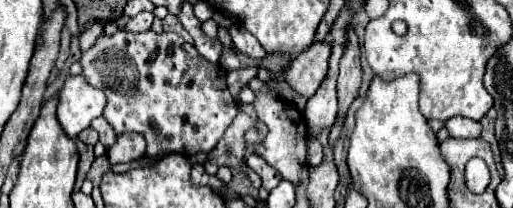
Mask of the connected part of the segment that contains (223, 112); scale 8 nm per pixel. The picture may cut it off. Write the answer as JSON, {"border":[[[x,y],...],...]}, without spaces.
{"border":[[[118,31],[110,37],[100,35],[98,41],[82,53],[80,65],[86,81],[94,87],[100,87],[106,95],[102,117],[118,135],[142,133],[148,143],[148,155],[156,155],[166,149],[180,155],[194,155],[200,151],[208,153],[238,115],[238,105],[226,87],[226,71],[198,55],[196,47],[186,43],[176,33],[156,35],[154,31],[146,31],[134,35],[128,31]]]}

